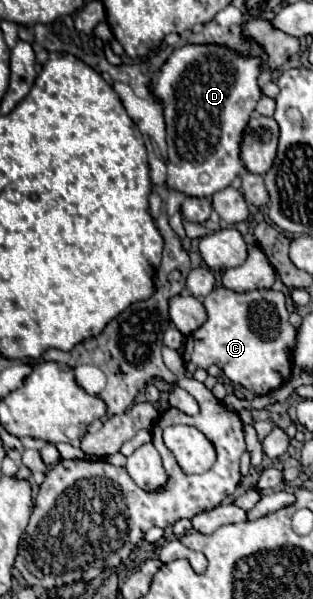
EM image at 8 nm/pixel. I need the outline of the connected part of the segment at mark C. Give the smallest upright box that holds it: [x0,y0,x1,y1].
[182,286,296,394]

